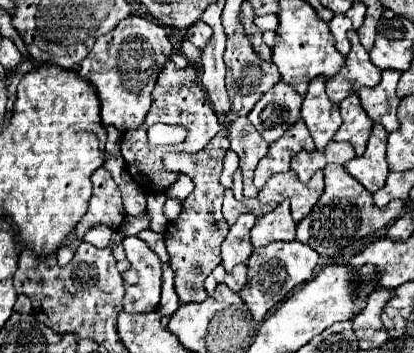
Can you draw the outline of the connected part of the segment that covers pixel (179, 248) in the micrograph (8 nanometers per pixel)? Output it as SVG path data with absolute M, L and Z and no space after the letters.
M219 131L207 147L203 147L195 155L185 155L185 153L165 153L163 157L163 167L170 172L185 173L193 179L195 191L183 201L183 211L181 215L167 225L165 231L165 245L169 253L169 265L175 271L175 291L183 303L191 301L205 301L207 291L203 287L205 277L221 263L221 243L229 233L229 225L223 219L221 213L221 201L223 201L223 191L225 187L219 183L219 175L223 169L223 155L229 149L227 133Z

